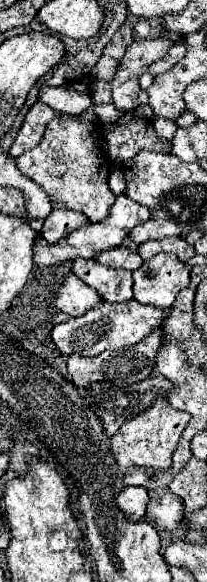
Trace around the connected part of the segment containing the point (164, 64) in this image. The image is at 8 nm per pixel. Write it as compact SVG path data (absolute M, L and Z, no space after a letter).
M185 42L183 44L173 44L168 54L163 58L155 61L151 66L149 66L149 71L157 76L170 70L179 62L185 58L185 54L187 53L187 46L185 46Z

